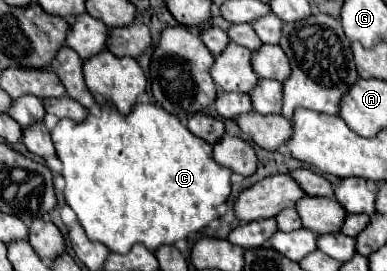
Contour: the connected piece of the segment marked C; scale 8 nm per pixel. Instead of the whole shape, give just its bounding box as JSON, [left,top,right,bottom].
[51,103,231,253]

